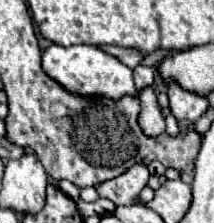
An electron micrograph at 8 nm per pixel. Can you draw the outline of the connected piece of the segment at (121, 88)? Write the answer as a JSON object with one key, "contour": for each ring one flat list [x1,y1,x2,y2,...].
{"contour":[[51,44,43,56,41,56,41,66,49,78,59,82,67,92,79,94,79,96,105,96,111,100,121,100,123,96,133,96,137,98,139,92,133,82,133,72,121,64,117,58,101,52,97,46,59,46]]}

